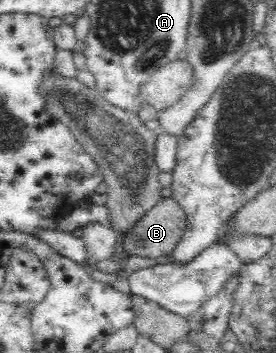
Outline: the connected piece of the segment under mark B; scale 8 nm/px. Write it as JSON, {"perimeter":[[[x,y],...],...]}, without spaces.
{"perimeter":[[[164,197],[128,232],[124,249],[150,259],[170,255],[182,239],[186,224],[182,207],[172,197]]]}

